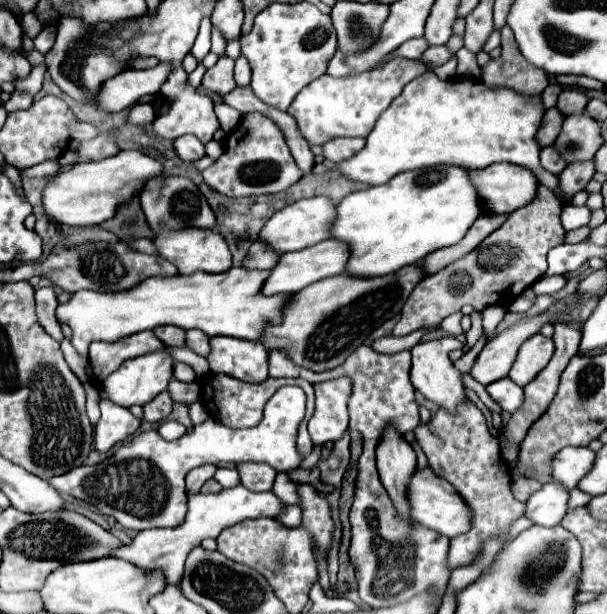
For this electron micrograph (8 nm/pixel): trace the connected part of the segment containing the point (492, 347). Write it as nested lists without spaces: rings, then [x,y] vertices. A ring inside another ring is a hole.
[[[544,311],[534,317],[524,317],[514,325],[510,325],[506,331],[490,337],[470,371],[472,377],[482,385],[490,385],[498,379],[504,379],[512,369],[512,363],[516,361],[520,345],[528,337],[540,333],[540,329],[546,323],[554,325],[560,319],[562,319],[562,311]]]

